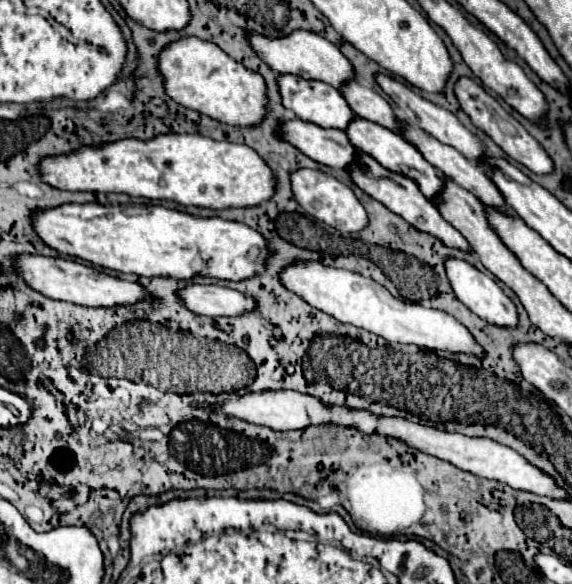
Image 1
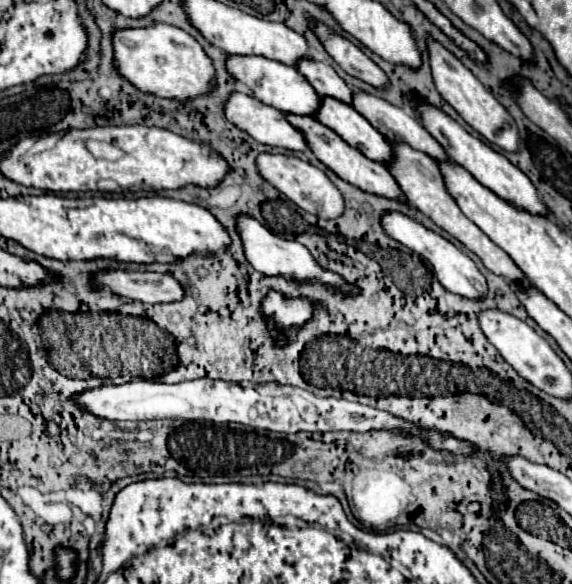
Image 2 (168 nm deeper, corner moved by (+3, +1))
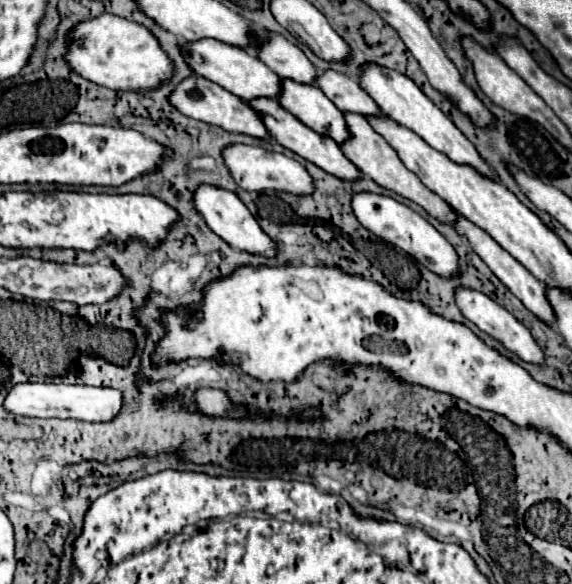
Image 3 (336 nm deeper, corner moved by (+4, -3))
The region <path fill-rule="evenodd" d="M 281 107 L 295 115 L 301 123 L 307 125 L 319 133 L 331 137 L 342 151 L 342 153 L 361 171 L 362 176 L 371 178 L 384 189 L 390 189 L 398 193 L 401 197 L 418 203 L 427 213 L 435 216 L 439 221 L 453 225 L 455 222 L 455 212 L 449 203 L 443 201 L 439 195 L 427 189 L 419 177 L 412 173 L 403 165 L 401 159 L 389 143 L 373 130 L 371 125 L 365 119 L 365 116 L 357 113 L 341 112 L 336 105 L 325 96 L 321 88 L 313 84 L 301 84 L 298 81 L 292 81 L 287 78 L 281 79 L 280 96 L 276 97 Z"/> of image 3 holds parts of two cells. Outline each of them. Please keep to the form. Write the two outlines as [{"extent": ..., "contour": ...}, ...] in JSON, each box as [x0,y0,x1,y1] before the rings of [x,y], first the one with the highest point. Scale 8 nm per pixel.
[{"extent":[276,78,351,144],"contour":[[[282,78],[280,96],[276,100],[283,109],[319,135],[331,137],[337,144],[349,140],[351,134],[343,112],[325,96],[321,88]]]},{"extent":[339,112,456,226],"contour":[[[343,112],[343,117],[351,136],[349,136],[349,140],[345,140],[342,144],[339,144],[339,147],[345,157],[361,171],[362,176],[371,178],[375,183],[384,187],[384,189],[390,189],[390,191],[398,193],[401,197],[418,203],[427,213],[432,214],[432,216],[435,216],[439,221],[451,226],[453,225],[456,215],[449,203],[443,201],[439,195],[427,189],[427,187],[421,183],[419,177],[403,165],[397,153],[395,153],[393,148],[389,146],[389,143],[387,143],[381,135],[378,135],[376,131],[373,130],[367,122],[367,119],[365,119],[365,116],[357,113]]]}]

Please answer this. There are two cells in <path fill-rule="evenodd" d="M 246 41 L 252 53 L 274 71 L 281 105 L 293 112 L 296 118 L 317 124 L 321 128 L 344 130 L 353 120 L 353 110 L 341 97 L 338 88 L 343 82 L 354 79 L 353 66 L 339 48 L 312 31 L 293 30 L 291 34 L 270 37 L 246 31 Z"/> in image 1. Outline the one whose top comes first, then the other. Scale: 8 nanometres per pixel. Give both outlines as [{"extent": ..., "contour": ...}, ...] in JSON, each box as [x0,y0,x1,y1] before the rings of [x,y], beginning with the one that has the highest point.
[{"extent":[246,30,354,89],"contour":[[[293,30],[291,34],[281,37],[270,37],[259,34],[257,31],[246,31],[246,41],[252,53],[257,55],[275,74],[293,74],[305,80],[320,80],[336,89],[341,87],[343,82],[354,79],[353,66],[348,58],[335,44],[312,31]]]},{"extent":[275,74,353,130],"contour":[[[275,74],[279,95],[281,95],[281,105],[285,110],[293,112],[296,118],[317,124],[321,128],[344,130],[349,122],[353,120],[353,110],[341,97],[338,89],[333,88],[320,80],[305,80],[301,76],[293,74]]]}]

